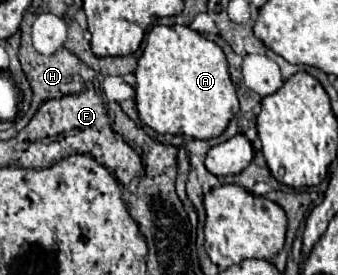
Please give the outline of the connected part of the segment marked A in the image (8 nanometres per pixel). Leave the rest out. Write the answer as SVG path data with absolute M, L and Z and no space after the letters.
M155 26L145 40L143 56L137 62L135 70L137 88L135 88L135 106L143 124L161 134L183 134L199 140L209 140L221 136L231 118L239 112L239 100L233 88L233 82L227 72L227 60L223 50L207 40L203 34L191 30L189 26Z

